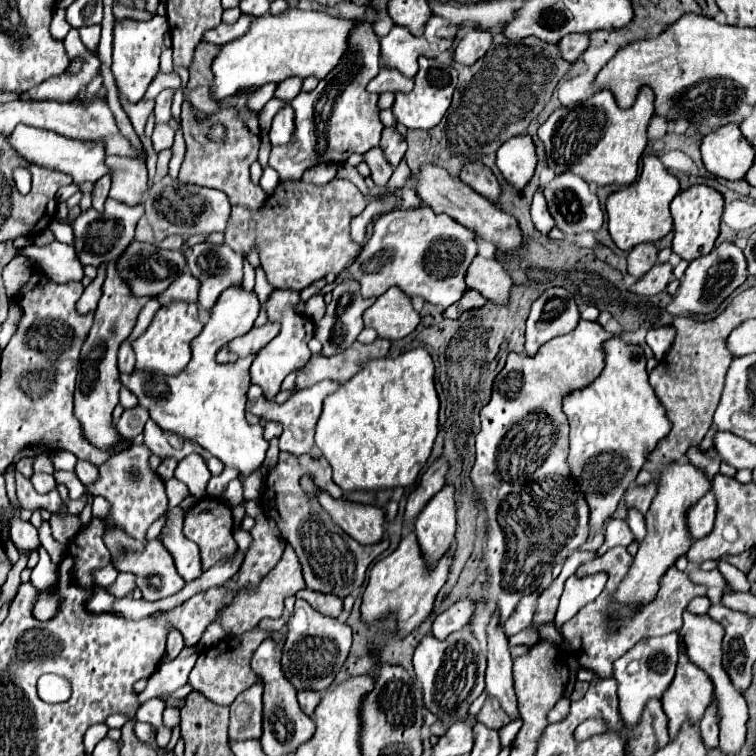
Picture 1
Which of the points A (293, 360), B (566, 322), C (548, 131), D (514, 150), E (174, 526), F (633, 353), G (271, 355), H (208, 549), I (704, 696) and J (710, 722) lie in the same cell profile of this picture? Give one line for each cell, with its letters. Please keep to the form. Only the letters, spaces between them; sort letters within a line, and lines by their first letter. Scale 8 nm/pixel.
A G
B
C
D
E
F
H
I
J

